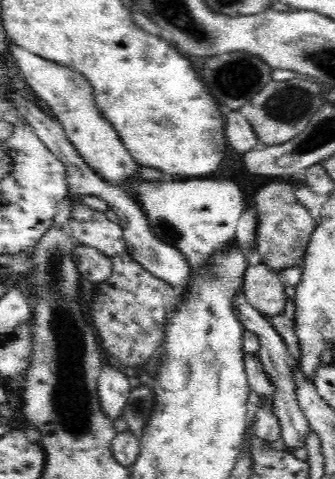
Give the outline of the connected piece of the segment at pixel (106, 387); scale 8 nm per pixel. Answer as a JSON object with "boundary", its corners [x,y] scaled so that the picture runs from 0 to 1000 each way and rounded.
{"boundary":[[[322,760],[299,777],[290,812],[310,864],[334,881],[352,877],[394,814],[382,785],[349,766]]]}

